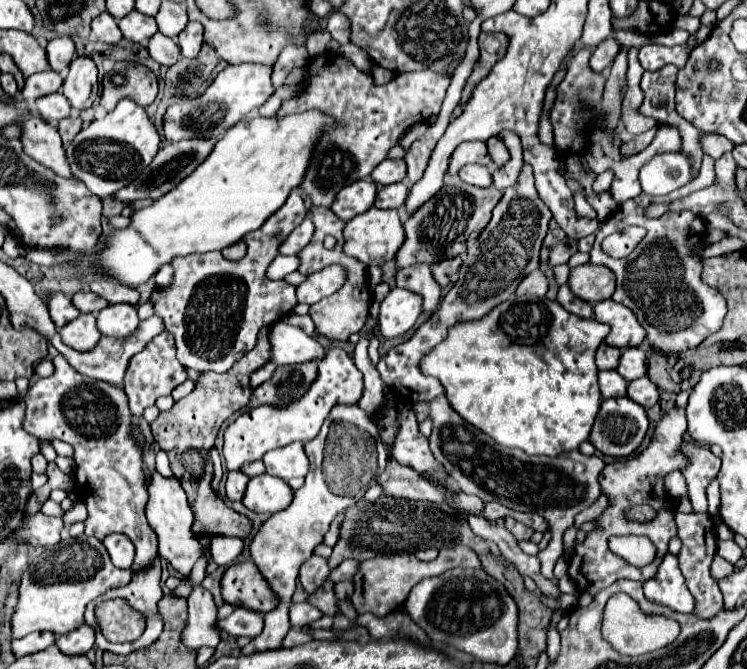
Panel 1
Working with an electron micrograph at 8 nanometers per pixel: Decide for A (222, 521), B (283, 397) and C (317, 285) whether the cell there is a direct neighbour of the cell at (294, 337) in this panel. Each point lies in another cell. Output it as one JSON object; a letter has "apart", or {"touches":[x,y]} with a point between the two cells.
{"A":{"touches":[270,343]},"B":{"touches":[298,363]},"C":"apart"}

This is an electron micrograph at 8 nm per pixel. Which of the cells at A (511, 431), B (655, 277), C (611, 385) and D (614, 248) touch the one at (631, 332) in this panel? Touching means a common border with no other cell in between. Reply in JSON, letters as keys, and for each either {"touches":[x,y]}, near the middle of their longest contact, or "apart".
{"A":{"touches":[604,323]},"B":{"touches":[633,314]},"C":"apart","D":"apart"}

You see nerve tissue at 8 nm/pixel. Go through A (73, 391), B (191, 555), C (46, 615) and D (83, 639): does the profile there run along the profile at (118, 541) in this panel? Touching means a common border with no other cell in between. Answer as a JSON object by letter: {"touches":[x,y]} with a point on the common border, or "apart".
{"A":{"touches":[128,539]},"B":"apart","C":{"touches":[112,560]},"D":"apart"}

